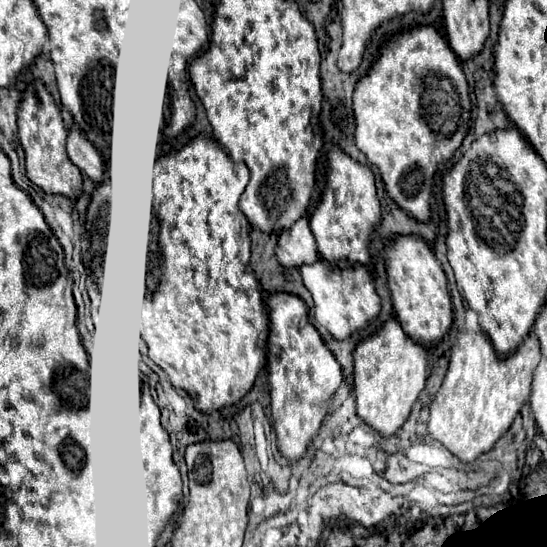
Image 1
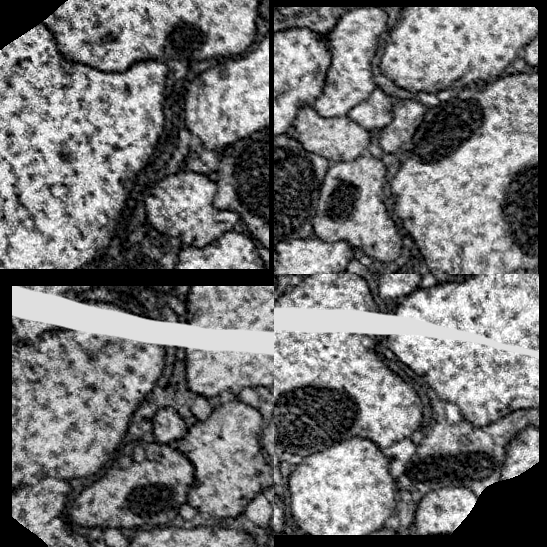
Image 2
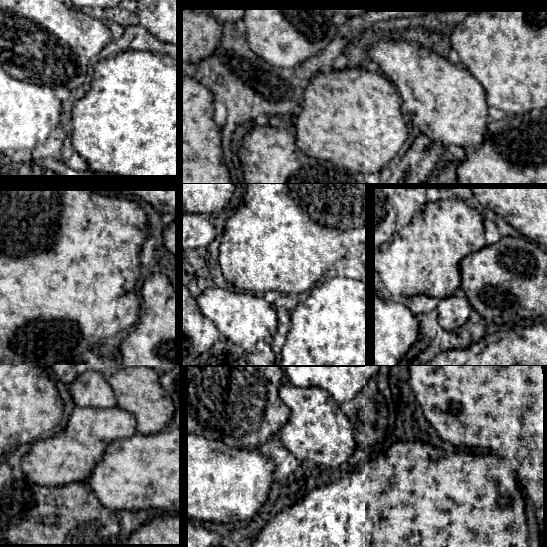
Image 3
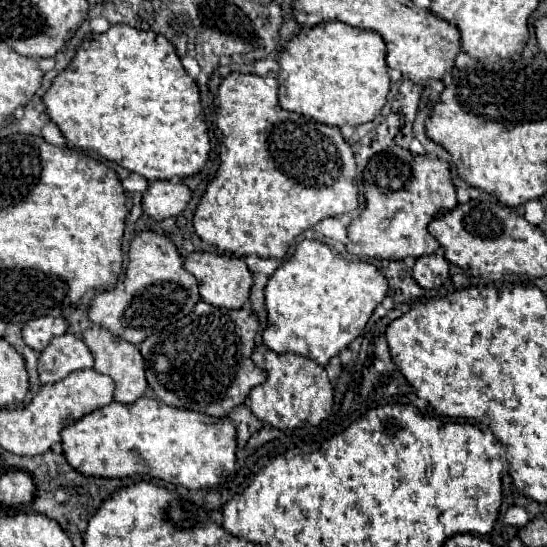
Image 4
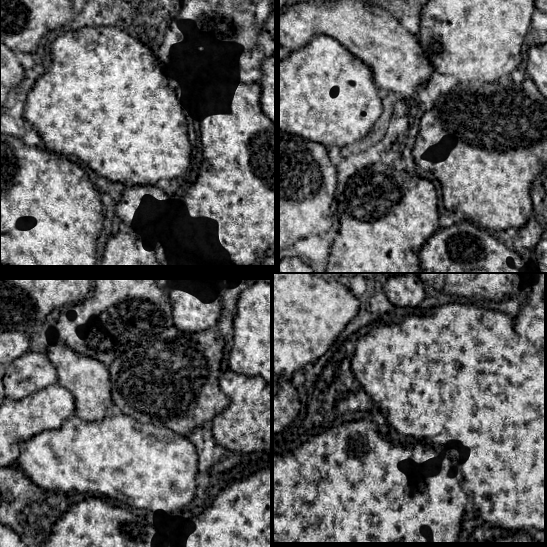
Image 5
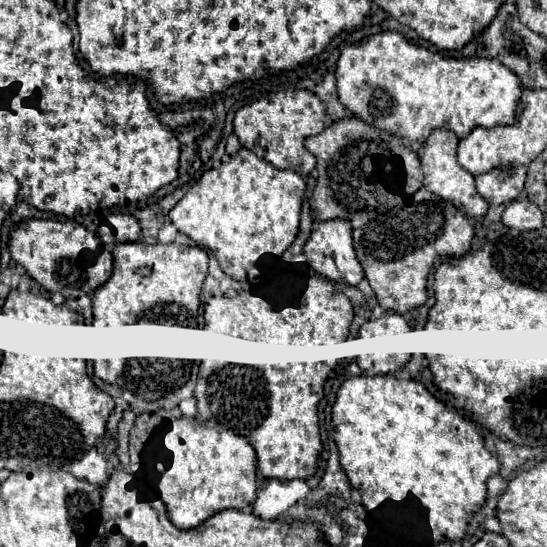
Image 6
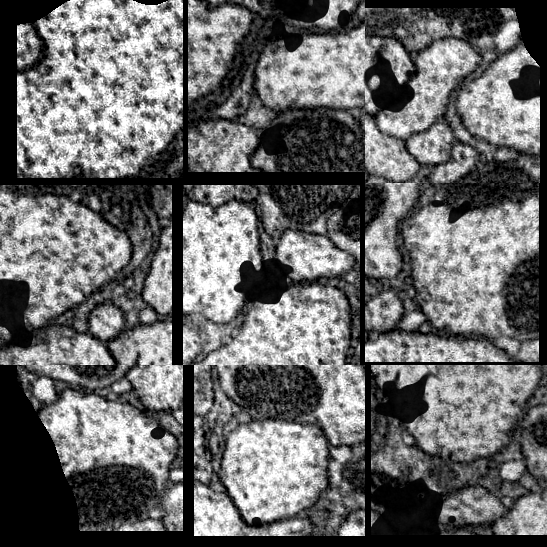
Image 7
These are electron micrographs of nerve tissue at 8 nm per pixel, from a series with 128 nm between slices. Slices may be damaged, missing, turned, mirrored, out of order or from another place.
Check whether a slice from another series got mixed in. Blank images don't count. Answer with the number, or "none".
1

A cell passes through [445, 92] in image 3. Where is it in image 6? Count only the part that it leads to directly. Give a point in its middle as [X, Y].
[138, 511]

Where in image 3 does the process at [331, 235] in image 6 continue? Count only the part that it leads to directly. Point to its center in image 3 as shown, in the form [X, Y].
[245, 318]

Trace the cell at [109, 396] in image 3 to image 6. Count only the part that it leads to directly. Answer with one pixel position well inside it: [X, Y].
[500, 185]

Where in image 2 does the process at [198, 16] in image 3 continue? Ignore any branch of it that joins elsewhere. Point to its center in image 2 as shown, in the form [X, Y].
[532, 452]

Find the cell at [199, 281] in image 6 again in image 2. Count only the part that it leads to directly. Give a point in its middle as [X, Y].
[229, 472]

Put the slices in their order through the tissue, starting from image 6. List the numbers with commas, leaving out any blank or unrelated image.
6, 5, 4, 7, 2, 3

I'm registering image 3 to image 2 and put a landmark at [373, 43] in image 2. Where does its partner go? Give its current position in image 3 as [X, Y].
[39, 445]

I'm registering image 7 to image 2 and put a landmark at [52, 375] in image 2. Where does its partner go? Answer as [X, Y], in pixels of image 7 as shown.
[12, 231]

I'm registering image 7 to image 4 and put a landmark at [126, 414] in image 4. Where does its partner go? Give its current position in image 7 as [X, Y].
[367, 105]

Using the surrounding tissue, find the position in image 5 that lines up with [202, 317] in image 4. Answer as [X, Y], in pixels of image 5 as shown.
[177, 340]

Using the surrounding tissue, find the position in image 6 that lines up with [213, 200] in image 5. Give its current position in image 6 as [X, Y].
[304, 336]

